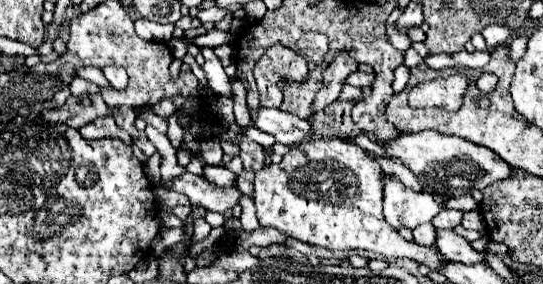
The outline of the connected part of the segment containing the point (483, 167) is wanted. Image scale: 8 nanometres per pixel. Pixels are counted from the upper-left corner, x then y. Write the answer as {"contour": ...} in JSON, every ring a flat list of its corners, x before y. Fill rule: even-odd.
{"contour":[[435,131,399,133,393,141,383,143,383,149,387,157,399,159,419,179,425,193,439,197,461,197,475,189,483,191,489,183,511,175,511,167,491,149,475,145,467,139,459,139]]}

